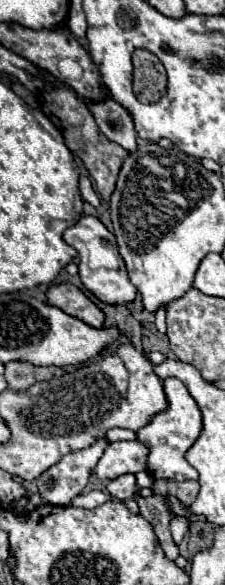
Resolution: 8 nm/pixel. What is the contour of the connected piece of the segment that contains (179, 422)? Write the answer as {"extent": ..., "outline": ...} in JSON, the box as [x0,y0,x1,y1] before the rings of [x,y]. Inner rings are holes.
{"extent":[137,378,203,480],"outline":[[[167,378],[165,382],[165,394],[169,400],[169,408],[167,412],[161,412],[159,416],[155,416],[151,420],[151,424],[143,426],[137,436],[139,440],[147,446],[149,456],[147,456],[147,472],[153,478],[161,478],[161,480],[197,480],[197,470],[185,460],[187,450],[195,444],[195,440],[199,438],[201,430],[203,430],[203,422],[201,422],[201,410],[197,406],[197,402],[191,398],[191,394],[187,392],[185,384],[181,380],[175,378]]]}

